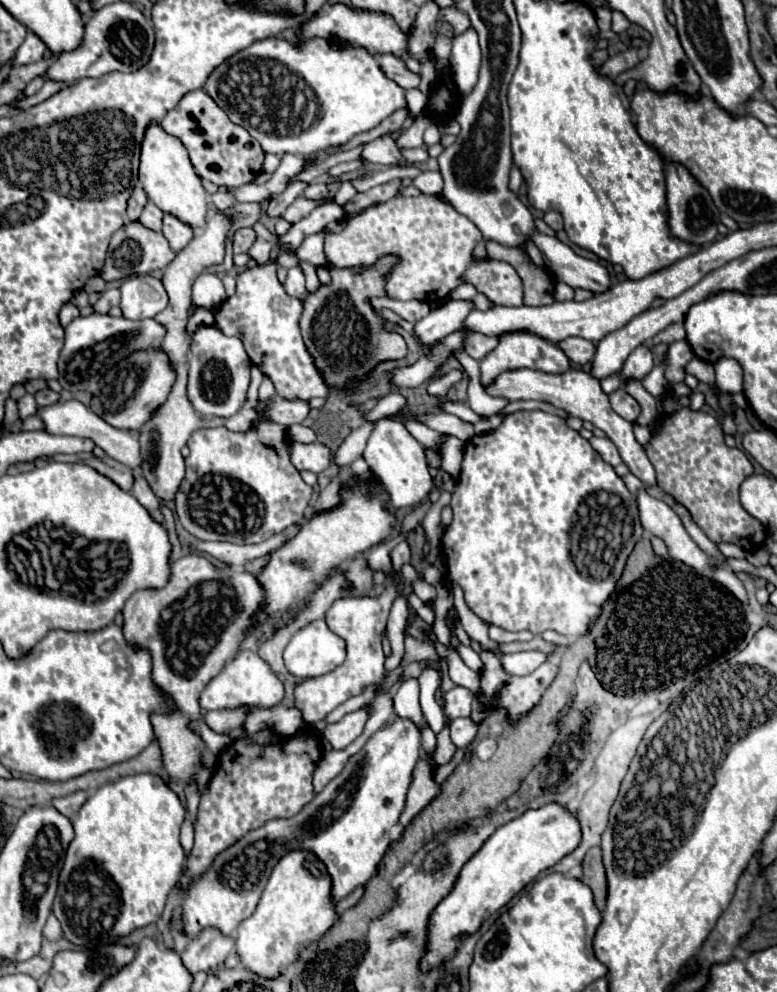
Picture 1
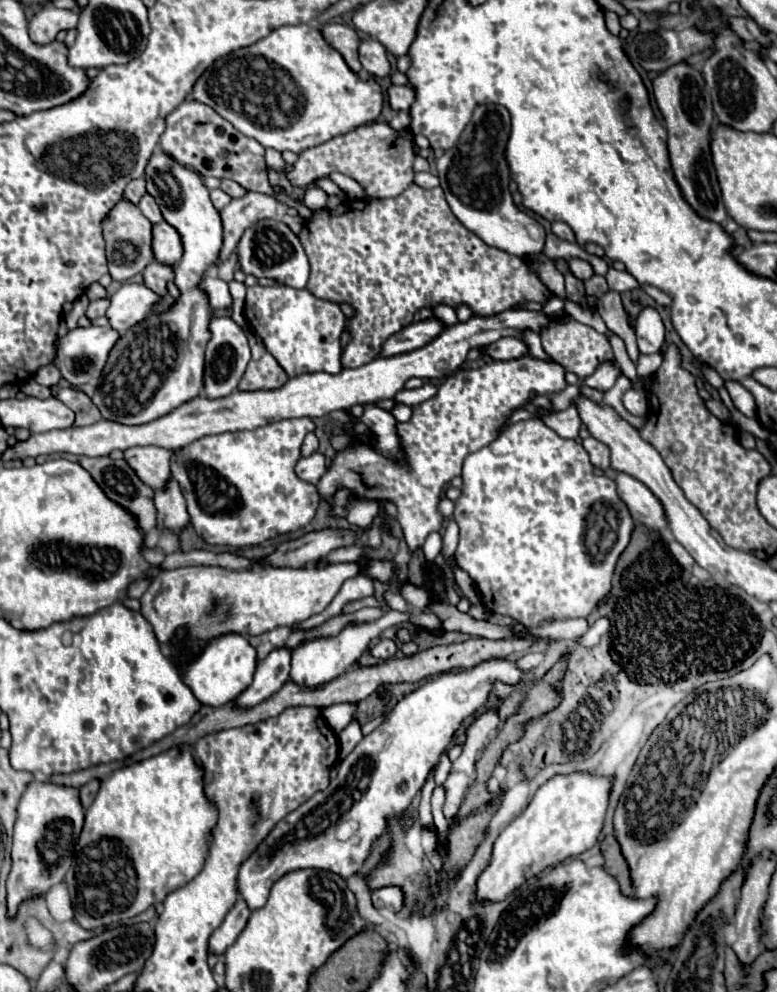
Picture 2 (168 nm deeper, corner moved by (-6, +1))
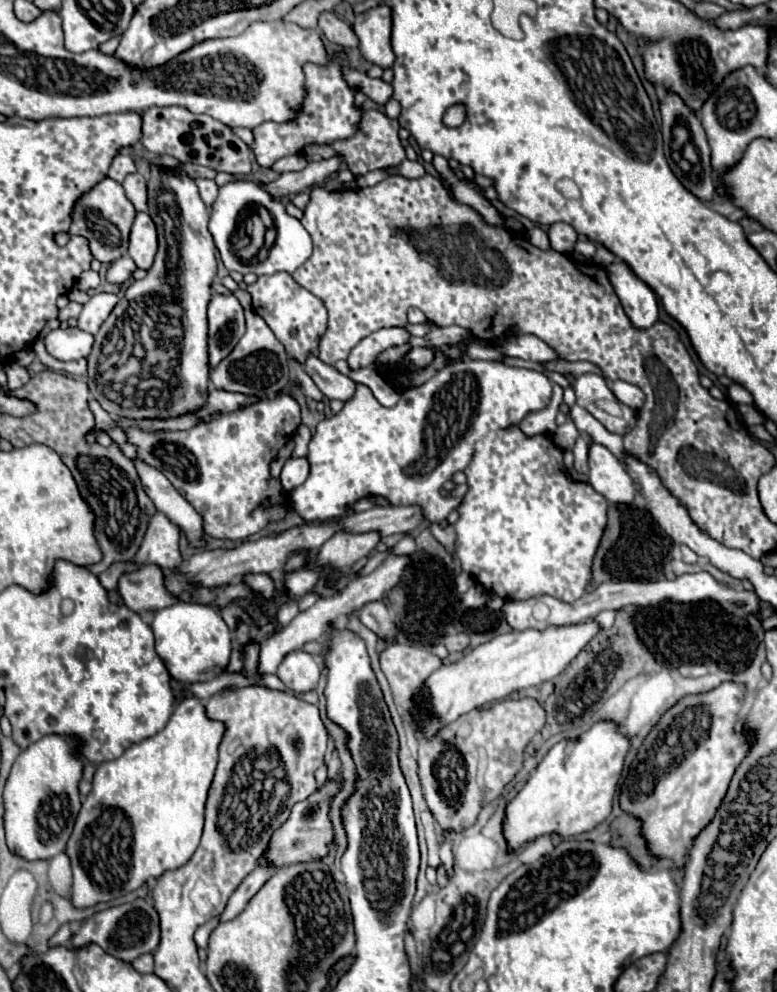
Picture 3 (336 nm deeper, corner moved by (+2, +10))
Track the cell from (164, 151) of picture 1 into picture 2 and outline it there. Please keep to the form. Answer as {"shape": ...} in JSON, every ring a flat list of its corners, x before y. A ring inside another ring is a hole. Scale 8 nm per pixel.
{"shape":[[156,153,146,167,146,191,156,199,166,223,182,235,184,255,174,267,174,283,180,291,176,303,160,315,148,315,142,323,136,323,120,335,102,371,98,391,92,397,104,419,126,425,142,425,168,415,202,391,204,351,210,339,208,323,212,309,200,283,206,271,218,263,222,247,220,213,214,209,210,193,196,171,176,163,164,153]]}

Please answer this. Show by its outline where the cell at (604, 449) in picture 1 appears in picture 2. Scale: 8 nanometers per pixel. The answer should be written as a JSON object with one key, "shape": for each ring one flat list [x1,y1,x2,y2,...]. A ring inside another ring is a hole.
{"shape":[[586,437,582,439,582,447,586,449,586,453,590,455,590,463,596,467,596,469,602,469,606,471,610,467,610,451,604,443,600,443,598,439,594,437]]}

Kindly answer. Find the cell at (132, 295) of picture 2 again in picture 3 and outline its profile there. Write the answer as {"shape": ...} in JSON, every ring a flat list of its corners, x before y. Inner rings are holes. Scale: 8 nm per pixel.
{"shape":[[100,292,90,298,90,302,84,304,80,316,78,316,78,328,96,334,102,326,102,322,110,316,112,308,118,304,120,296,110,292]]}

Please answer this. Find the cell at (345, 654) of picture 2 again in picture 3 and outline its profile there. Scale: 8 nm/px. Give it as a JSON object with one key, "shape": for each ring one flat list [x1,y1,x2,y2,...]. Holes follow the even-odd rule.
{"shape":[[304,650,290,652,278,666,276,676,294,692,314,690,320,680,320,664,316,658]]}

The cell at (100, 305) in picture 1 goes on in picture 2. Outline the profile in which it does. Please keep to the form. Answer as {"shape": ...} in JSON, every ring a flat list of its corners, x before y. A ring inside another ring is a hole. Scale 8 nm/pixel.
{"shape":[[98,299,98,301,92,301,86,309,86,317,88,319,96,319,96,317,102,317,108,309,108,299]]}

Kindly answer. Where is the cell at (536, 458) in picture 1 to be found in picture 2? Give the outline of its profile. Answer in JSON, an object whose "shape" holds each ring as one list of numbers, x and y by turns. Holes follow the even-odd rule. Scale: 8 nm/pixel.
{"shape":[[538,417,510,425,496,441,466,457,462,499,454,509,454,519,460,525,456,557,480,589,488,611,536,625,542,619,588,617,608,595,614,565,630,541,634,521,620,501,614,481,592,471,584,447,578,441,562,439]]}

